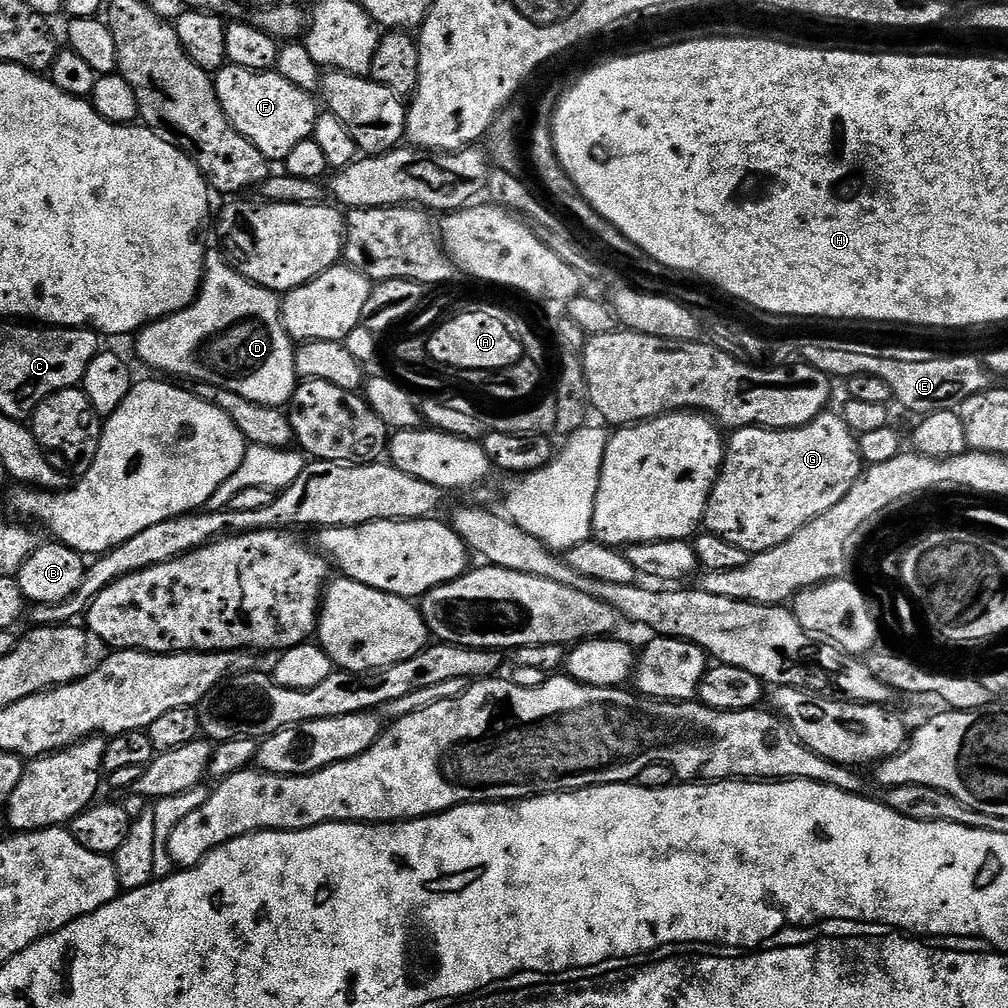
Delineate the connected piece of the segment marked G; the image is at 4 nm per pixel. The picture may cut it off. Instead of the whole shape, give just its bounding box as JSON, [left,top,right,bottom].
[703,410,862,554]

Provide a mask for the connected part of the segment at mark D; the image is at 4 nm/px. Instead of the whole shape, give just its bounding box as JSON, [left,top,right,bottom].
[135,255,298,408]

